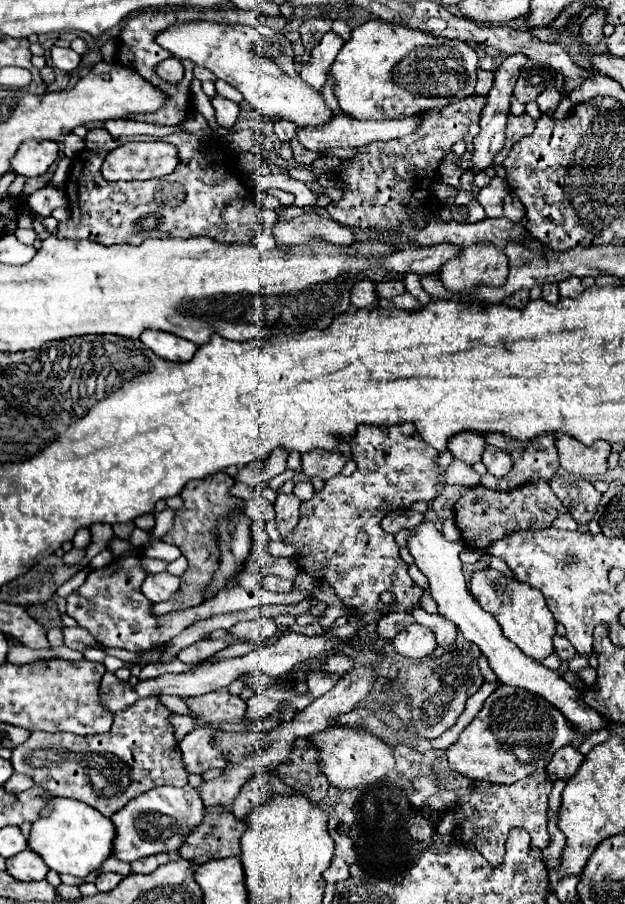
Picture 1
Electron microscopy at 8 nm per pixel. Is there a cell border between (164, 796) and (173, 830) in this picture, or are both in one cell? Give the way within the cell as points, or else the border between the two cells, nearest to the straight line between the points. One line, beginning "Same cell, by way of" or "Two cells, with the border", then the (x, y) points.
Same cell, by way of (177, 805)

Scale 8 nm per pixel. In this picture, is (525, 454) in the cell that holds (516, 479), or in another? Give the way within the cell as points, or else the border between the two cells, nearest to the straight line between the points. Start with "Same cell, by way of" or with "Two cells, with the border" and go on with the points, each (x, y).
Same cell, by way of (520, 478)

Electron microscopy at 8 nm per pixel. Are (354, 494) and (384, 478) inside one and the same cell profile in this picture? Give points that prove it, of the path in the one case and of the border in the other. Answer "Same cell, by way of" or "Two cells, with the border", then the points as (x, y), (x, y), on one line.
Same cell, by way of (370, 494)

